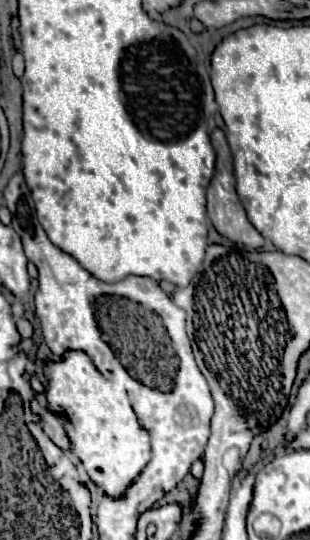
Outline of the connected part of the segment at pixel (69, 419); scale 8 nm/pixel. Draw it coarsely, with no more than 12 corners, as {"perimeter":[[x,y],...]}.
{"perimeter":[[82,355],[50,363],[46,399],[110,497],[150,461],[126,399]]}

